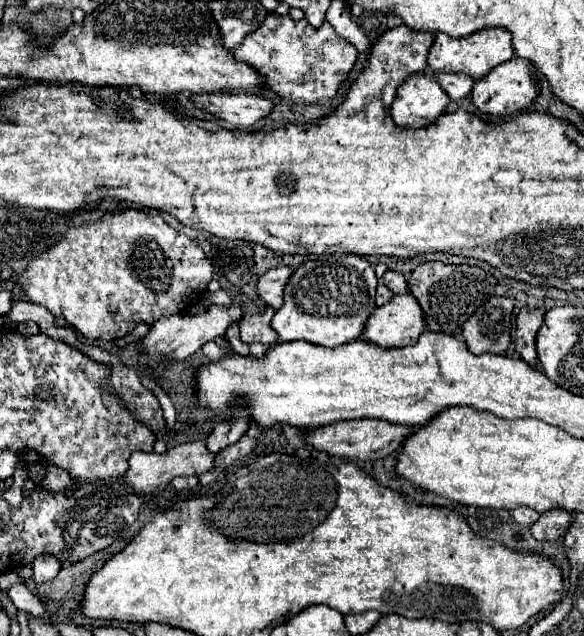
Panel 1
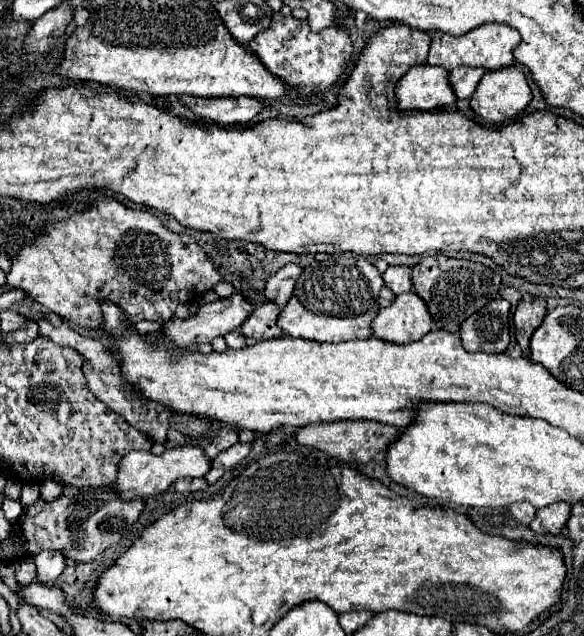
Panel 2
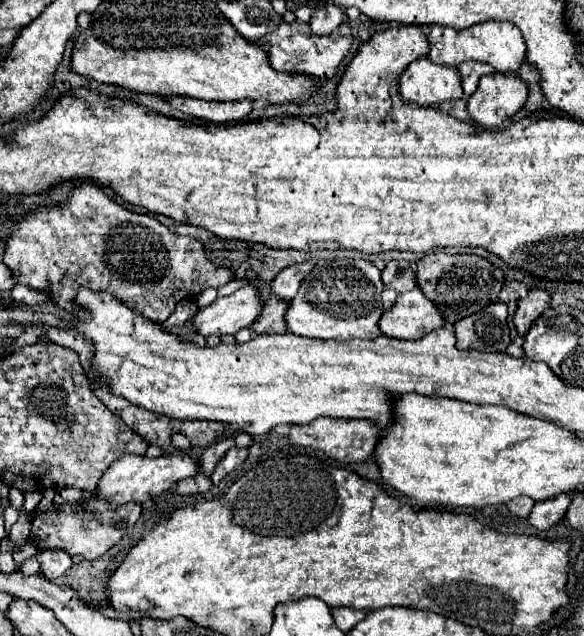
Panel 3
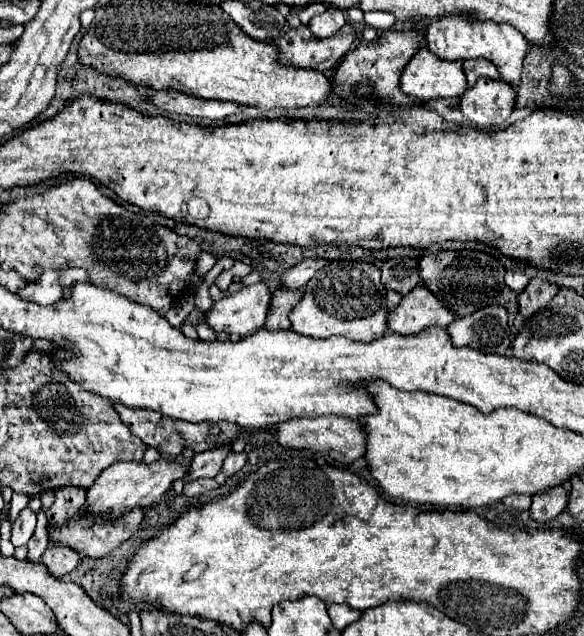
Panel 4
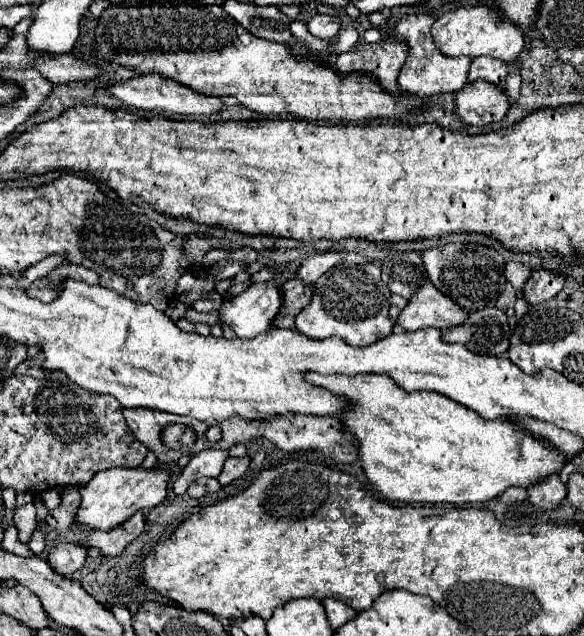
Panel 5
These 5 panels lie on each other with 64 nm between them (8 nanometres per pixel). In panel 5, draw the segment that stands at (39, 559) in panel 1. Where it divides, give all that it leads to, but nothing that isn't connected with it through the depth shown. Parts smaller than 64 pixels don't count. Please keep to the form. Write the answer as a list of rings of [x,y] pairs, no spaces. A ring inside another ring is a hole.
[[[56,544],[48,550],[48,564],[56,568],[62,576],[68,576],[84,566],[86,560],[86,548],[80,548],[78,544]]]

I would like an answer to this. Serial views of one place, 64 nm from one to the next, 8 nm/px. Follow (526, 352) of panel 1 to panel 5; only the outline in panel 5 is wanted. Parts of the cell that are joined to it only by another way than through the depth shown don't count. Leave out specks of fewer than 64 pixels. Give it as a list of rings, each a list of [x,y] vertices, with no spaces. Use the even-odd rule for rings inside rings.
[[[534,270],[522,288],[522,296],[528,304],[536,306],[540,302],[554,298],[564,288],[564,282],[566,280],[562,276],[554,276],[548,270]]]

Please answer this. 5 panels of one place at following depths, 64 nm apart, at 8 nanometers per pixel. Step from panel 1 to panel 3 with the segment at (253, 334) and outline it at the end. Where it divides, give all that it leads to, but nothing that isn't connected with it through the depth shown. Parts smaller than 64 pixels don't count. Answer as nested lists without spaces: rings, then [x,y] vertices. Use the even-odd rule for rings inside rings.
[[[268,296],[262,302],[262,312],[260,316],[254,320],[254,324],[250,326],[250,330],[254,330],[256,334],[284,334],[284,308],[288,304],[284,304],[282,300],[276,300],[276,296]]]

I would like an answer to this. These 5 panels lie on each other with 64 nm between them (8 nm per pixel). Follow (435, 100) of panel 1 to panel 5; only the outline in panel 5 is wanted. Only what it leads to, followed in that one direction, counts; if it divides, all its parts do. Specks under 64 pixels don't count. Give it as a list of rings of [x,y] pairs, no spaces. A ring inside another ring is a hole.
[[[410,14],[410,16],[404,16],[400,22],[396,22],[394,30],[390,32],[392,38],[404,40],[410,48],[408,58],[400,70],[400,76],[398,76],[400,90],[406,94],[412,94],[412,96],[420,96],[420,98],[458,92],[468,84],[466,74],[468,74],[470,60],[466,56],[452,60],[452,58],[440,56],[440,52],[436,52],[436,46],[432,44],[432,34],[430,34],[432,22],[434,22],[434,16],[430,16],[430,14]]]

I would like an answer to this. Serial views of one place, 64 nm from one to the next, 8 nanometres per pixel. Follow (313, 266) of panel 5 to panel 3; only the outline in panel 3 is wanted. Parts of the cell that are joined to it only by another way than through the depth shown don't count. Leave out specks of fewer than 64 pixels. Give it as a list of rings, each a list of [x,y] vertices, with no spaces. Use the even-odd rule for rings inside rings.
[[[304,262],[304,264],[292,264],[288,268],[284,268],[274,280],[272,280],[272,294],[284,302],[292,300],[292,296],[296,296],[298,288],[300,288],[300,280],[304,280],[304,276],[312,270],[312,262]]]

